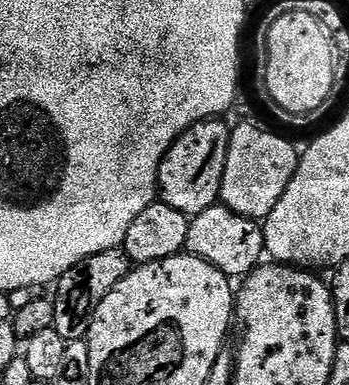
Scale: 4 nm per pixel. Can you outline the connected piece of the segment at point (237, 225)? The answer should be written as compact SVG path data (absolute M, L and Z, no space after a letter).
M216 204L190 219L185 250L194 258L213 264L213 268L228 278L242 280L264 261L263 227L254 218L246 218L228 206Z

